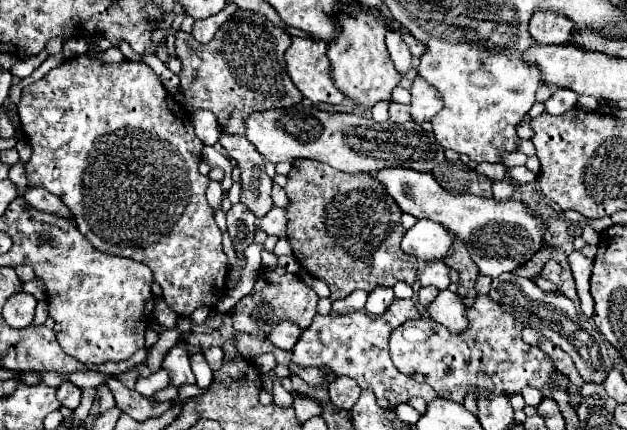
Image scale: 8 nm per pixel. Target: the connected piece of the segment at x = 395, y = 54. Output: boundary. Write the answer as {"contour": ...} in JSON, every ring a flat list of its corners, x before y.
{"contour":[[387,32,387,48,389,48,389,56,395,64,395,70,399,74,405,74,411,68,411,54,409,48,405,46,405,42,401,40,401,34,395,32]]}

